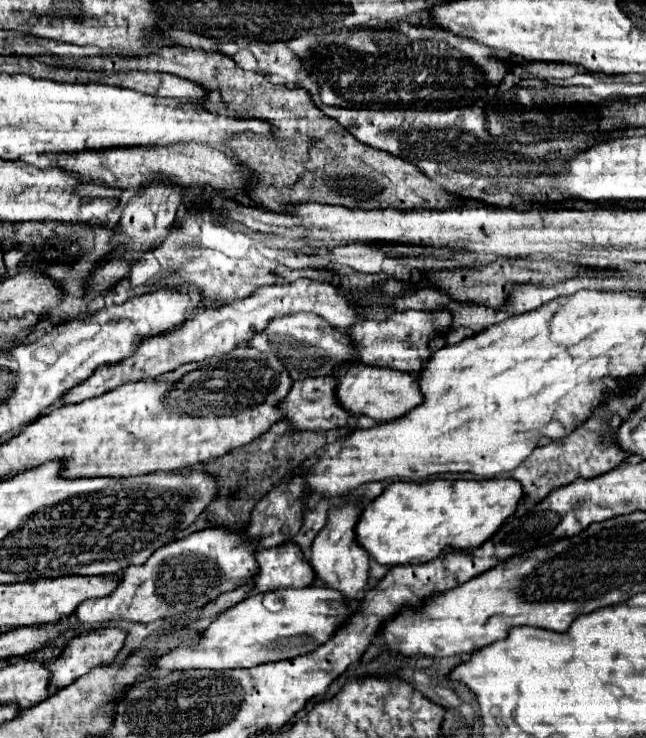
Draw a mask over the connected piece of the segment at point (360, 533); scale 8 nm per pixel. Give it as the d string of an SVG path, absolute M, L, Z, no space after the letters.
M460 478L460 480L428 480L428 482L422 482L422 484L416 484L416 482L392 482L378 498L374 498L364 510L362 510L362 516L356 524L356 542L380 564L384 566L396 566L396 564L424 564L428 560L434 560L444 548L460 548L460 550L466 550L466 548L474 548L474 546L480 546L482 542L486 542L498 528L500 524L514 514L516 506L518 506L518 500L522 498L522 486L520 482L512 480L512 478L488 478L488 480L466 480L466 478Z

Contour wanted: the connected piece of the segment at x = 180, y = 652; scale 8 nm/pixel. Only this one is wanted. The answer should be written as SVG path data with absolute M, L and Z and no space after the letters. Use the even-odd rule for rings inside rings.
M310 586L300 590L278 590L280 608L270 610L264 606L266 594L254 594L222 612L212 624L200 632L198 644L180 646L164 656L154 658L158 670L226 670L226 668L252 668L266 662L290 660L304 652L322 646L342 624L352 610L344 604L338 590L324 590L324 586Z

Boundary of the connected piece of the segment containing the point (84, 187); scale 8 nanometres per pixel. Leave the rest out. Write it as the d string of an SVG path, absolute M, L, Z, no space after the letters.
M84 182L80 186L76 186L76 192L78 194L84 194L84 196L104 196L104 194L114 194L114 198L120 198L122 190L118 188L110 188L110 186L104 186L104 184L94 184L94 182Z

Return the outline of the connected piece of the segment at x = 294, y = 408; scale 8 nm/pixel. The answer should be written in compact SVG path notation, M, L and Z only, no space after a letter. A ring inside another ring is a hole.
M306 378L298 380L292 384L290 392L286 398L278 402L280 412L284 414L284 420L290 422L296 430L310 430L310 432L330 432L330 430L340 430L346 426L348 414L342 408L336 408L338 402L334 398L334 388L336 380L334 378Z

